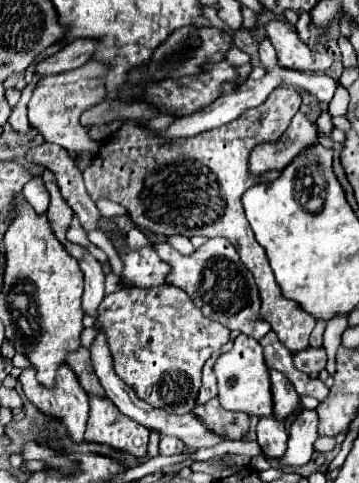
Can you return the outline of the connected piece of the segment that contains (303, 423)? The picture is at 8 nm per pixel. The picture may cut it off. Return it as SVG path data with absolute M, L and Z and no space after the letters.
M301 410L299 416L291 422L289 426L289 440L287 440L287 450L283 458L271 458L279 466L305 466L311 460L311 454L315 452L313 442L319 438L317 432L317 412L315 410Z

